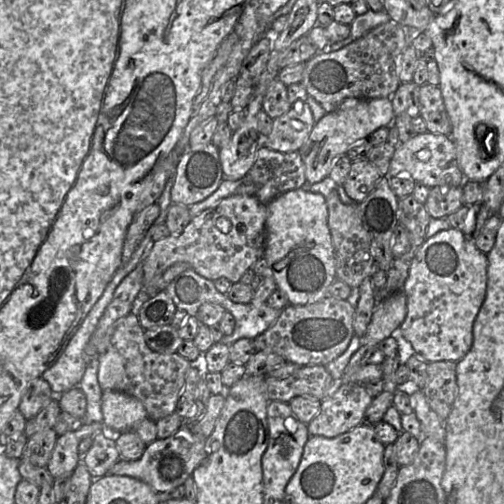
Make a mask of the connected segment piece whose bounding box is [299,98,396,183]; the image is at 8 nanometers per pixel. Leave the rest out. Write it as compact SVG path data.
M390 98L345 99L335 111L326 113L314 124L308 139L299 149L305 165L306 181L317 183L326 178L337 158L377 129L387 127L390 123L394 125L395 117Z

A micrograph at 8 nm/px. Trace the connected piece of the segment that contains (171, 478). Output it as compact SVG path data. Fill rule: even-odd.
M183 423L179 430L165 439L156 439L146 446L141 458L134 461L119 459L109 474L129 476L150 485L161 496L168 496L176 487L183 485L193 471L206 458L205 437L194 431L193 423Z

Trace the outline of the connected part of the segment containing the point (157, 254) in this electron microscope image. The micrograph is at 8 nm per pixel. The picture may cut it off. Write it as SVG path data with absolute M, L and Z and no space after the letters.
M232 195L216 206L207 208L193 217L179 234L169 234L151 246L142 261L143 285L152 282L170 266L186 262L190 268L209 280L226 278L239 282L243 274L260 258L265 250L266 205L255 195Z

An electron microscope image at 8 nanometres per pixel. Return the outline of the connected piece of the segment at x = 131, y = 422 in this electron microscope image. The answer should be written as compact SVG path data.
M104 390L101 401L102 423L113 434L132 430L136 424L148 418L142 402L124 392Z

